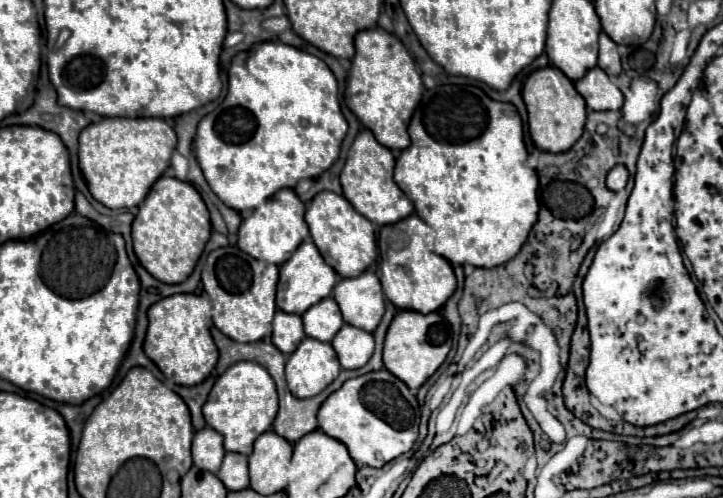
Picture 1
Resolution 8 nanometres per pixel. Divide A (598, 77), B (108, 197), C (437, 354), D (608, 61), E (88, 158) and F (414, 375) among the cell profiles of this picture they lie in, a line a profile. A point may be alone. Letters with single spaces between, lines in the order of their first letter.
A
B E
C F
D

